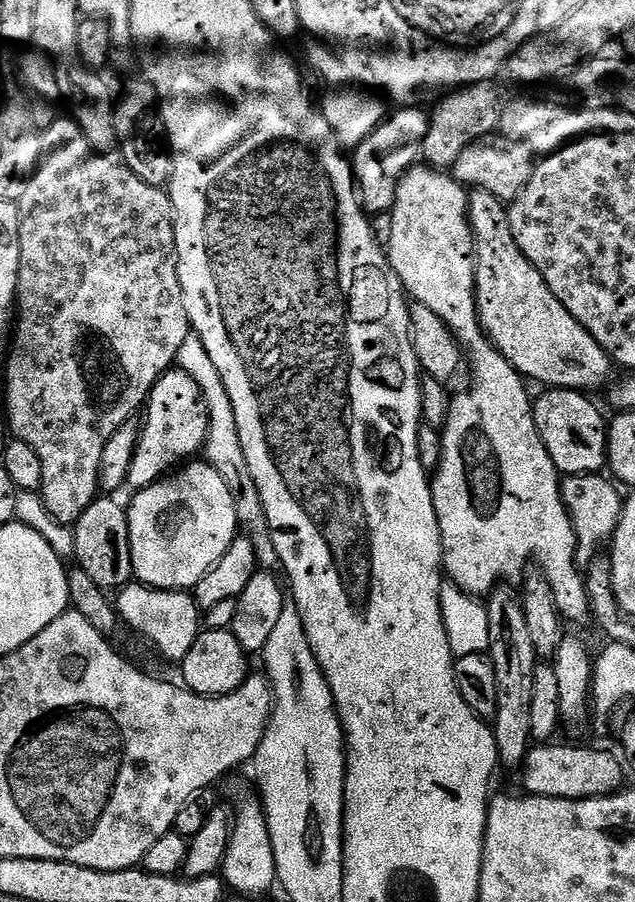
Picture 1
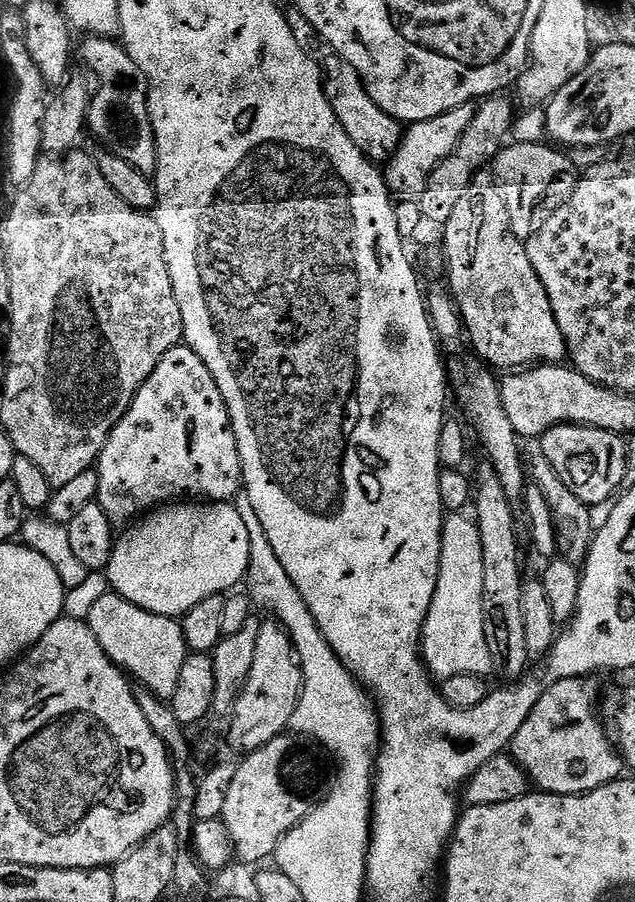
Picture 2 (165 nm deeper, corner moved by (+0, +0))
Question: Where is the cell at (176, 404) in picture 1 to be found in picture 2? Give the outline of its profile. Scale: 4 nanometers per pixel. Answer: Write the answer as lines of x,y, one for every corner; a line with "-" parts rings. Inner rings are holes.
187,346
172,348
158,362
154,374
146,378
130,410
108,435
98,461
98,503
113,525
124,526
173,502
235,501
241,495
243,479
238,442
218,382
214,382
195,350

